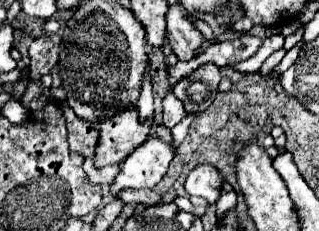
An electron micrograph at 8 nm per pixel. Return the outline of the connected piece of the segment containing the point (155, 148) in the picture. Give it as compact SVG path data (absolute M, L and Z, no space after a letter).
M151 137L141 147L137 147L121 165L117 179L111 185L111 193L121 189L151 189L167 173L167 167L175 155L175 147L161 137Z

